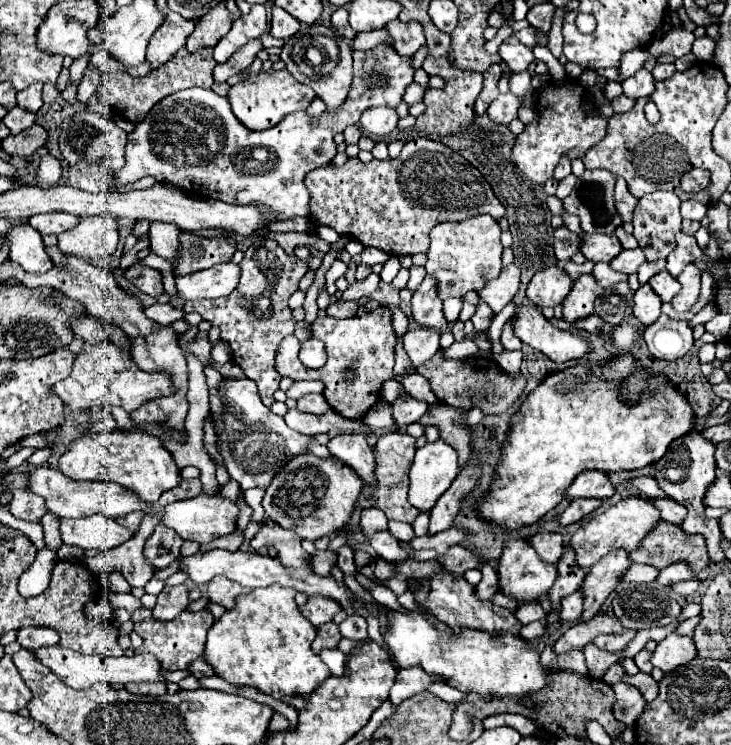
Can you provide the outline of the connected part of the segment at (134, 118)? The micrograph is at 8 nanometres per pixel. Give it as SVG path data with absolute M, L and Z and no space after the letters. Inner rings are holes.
M186 48L178 50L166 64L162 64L160 68L154 68L148 76L144 78L132 78L128 72L110 72L110 74L102 74L102 86L98 90L102 102L106 102L112 112L116 112L116 116L126 118L134 124L140 124L146 114L152 110L154 104L158 104L162 98L174 94L180 88L190 88L190 86L200 86L200 88L210 88L214 84L212 80L212 70L214 70L216 62L212 58L212 48L204 48L198 50L194 54L186 52Z

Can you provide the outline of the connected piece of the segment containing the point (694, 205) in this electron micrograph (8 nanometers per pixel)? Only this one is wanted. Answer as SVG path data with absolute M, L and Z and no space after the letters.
M686 200L682 202L682 218L684 220L702 220L706 216L706 206L698 200Z

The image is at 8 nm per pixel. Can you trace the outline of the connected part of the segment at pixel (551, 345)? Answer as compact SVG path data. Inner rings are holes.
M520 304L510 318L514 334L528 346L540 350L554 362L566 362L590 352L588 344L566 330L552 326L536 306Z

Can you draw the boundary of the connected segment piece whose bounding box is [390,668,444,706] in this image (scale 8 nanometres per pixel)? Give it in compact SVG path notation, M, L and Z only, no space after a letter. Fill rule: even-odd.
M398 668L396 672L396 680L394 680L394 686L390 690L390 700L394 706L398 706L402 700L418 694L418 692L426 692L432 684L444 684L440 680L440 676L434 676L434 674L426 674L420 670L420 682L412 680L412 678L418 678L414 676L414 670L412 668ZM424 676L424 678L422 678Z

